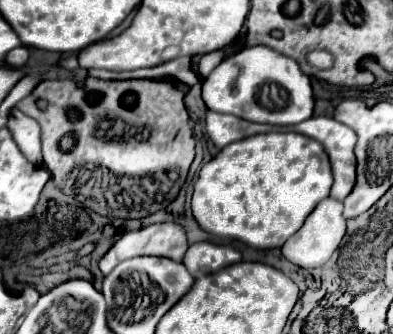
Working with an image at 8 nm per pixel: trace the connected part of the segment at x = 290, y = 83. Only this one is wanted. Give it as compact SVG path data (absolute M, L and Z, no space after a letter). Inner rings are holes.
M263 44L243 46L227 56L203 82L205 104L221 114L235 114L249 122L287 126L313 116L311 80L299 70L299 64Z

